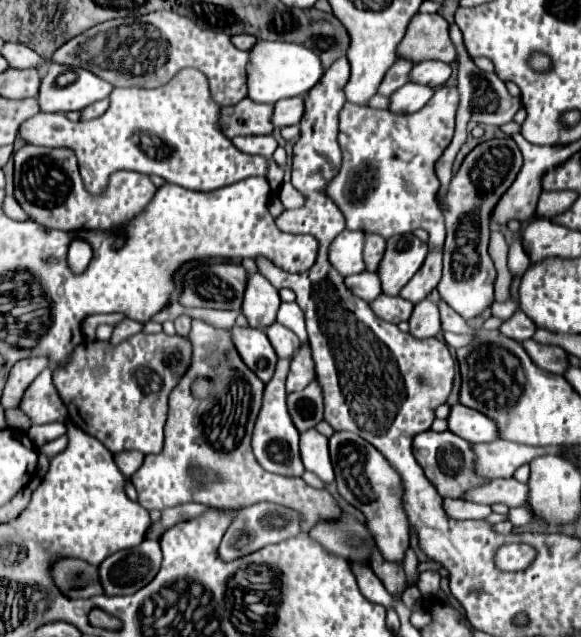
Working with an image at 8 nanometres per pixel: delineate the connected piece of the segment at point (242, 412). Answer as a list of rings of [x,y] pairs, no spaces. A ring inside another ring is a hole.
[[[195,318],[191,332],[189,332],[189,340],[193,344],[193,360],[191,360],[191,368],[185,374],[185,378],[181,378],[181,382],[169,396],[169,416],[167,416],[167,424],[165,424],[165,446],[159,454],[145,456],[141,468],[131,476],[131,482],[137,490],[137,502],[147,510],[167,510],[167,508],[173,508],[173,506],[179,506],[185,502],[199,502],[199,504],[205,504],[205,506],[217,508],[217,510],[233,510],[233,508],[251,506],[257,502],[275,502],[275,504],[289,506],[289,508],[301,512],[303,534],[307,534],[307,530],[313,524],[317,524],[319,520],[337,518],[341,508],[325,488],[317,490],[317,488],[307,486],[301,478],[271,474],[271,472],[263,470],[259,466],[259,462],[255,460],[253,450],[251,450],[251,434],[253,434],[255,418],[261,410],[265,384],[261,384],[261,380],[255,376],[255,372],[251,372],[245,366],[245,362],[241,360],[241,356],[237,354],[237,348],[233,346],[233,340],[231,340],[231,332],[223,330],[223,328],[215,328],[215,326]],[[201,378],[213,382],[213,396],[197,400],[197,396],[193,396],[191,390],[193,390],[193,384]],[[195,468],[203,470],[203,472],[213,472],[215,480],[213,482],[197,480],[191,474]]]

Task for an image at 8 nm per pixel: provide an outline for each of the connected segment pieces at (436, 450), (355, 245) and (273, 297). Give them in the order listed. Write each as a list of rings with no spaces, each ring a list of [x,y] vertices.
[[[427,430],[423,434],[417,434],[413,440],[413,454],[419,466],[423,468],[427,480],[437,488],[437,494],[441,498],[459,498],[463,500],[469,488],[477,488],[483,484],[489,484],[491,480],[481,478],[475,472],[475,454],[467,440],[459,438],[453,432],[433,432]]]
[[[343,230],[329,246],[329,262],[337,268],[341,276],[359,274],[365,270],[363,246],[365,246],[363,232]]]
[[[259,272],[247,276],[247,288],[243,298],[243,314],[249,320],[251,328],[267,328],[275,322],[279,310],[279,292],[277,288]]]

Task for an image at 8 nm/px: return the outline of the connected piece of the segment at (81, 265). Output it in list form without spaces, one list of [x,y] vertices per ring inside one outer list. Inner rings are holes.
[[[79,238],[73,239],[69,246],[69,252],[67,252],[67,264],[75,274],[79,274],[79,270],[85,270],[92,257],[93,250],[89,243]]]

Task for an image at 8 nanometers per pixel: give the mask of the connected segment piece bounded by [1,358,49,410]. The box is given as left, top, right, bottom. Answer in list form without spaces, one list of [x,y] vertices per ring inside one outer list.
[[[27,358],[27,360],[19,360],[5,384],[3,390],[3,398],[1,404],[5,410],[9,408],[19,408],[21,398],[25,394],[25,390],[29,388],[29,384],[37,378],[37,374],[41,374],[41,370],[45,370],[49,366],[47,358]]]

